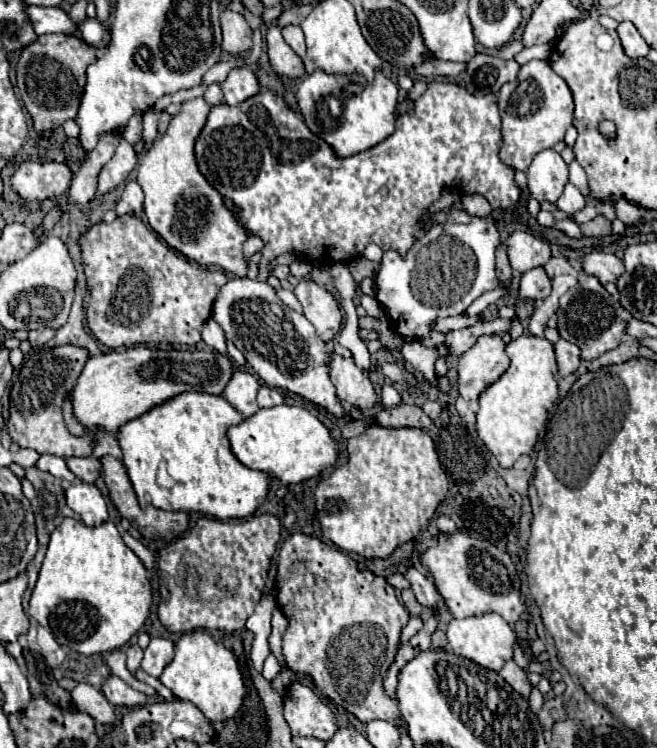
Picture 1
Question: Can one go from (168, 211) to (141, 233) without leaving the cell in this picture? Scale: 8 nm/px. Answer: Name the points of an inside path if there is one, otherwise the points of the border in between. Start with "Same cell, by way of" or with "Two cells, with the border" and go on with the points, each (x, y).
Two cells, with the border (144, 220), (167, 243), (169, 248), (173, 248), (174, 251), (182, 254), (188, 261), (194, 262), (196, 265), (200, 265), (200, 267), (222, 270)

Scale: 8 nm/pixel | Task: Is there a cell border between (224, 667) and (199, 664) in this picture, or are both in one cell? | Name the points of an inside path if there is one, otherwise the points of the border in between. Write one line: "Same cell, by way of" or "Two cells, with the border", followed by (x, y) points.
Same cell, by way of (212, 672)

